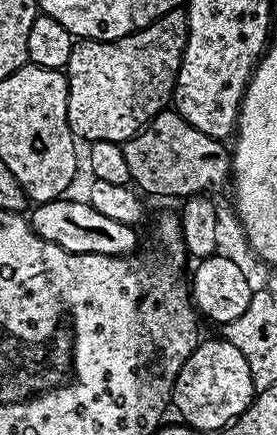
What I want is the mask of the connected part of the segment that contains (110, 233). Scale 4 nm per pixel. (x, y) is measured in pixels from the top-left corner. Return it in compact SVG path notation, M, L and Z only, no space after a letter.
M66 195L56 201L42 201L34 204L33 214L28 214L29 226L45 241L63 247L63 251L72 253L94 253L108 257L123 257L134 252L137 245L138 230L127 223L119 223L108 215L95 211L88 200L72 201L72 196Z

